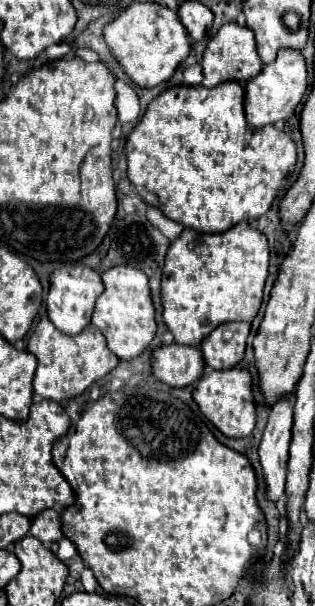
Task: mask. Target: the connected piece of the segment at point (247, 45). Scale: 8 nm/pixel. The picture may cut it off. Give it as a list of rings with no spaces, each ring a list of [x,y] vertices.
[[[225,23],[215,35],[211,35],[205,51],[203,51],[203,87],[215,87],[217,83],[223,83],[225,79],[237,79],[239,83],[251,79],[257,75],[257,71],[263,67],[261,59],[257,59],[257,47],[253,43],[253,31],[249,27],[241,27],[237,23]]]

